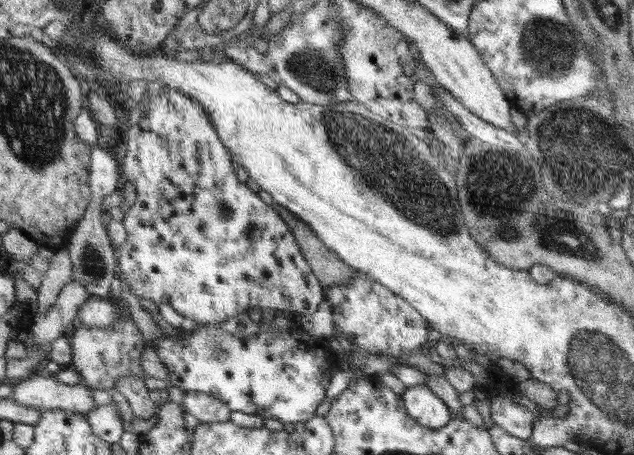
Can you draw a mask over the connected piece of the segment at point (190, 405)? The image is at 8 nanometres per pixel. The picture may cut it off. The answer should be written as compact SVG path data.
M186 392L184 407L200 423L224 423L229 421L231 411L227 404L203 393Z

